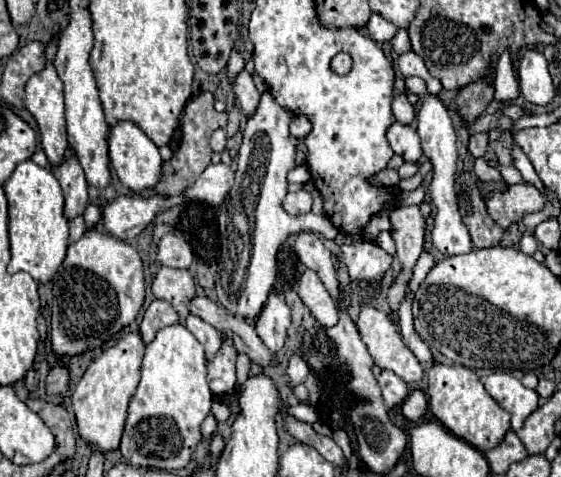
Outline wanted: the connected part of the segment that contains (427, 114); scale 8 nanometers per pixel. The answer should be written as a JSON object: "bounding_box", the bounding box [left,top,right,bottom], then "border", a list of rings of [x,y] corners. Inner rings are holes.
{"bounding_box":[417,94,473,256],"border":[[[425,94],[421,100],[421,108],[417,112],[417,132],[421,136],[423,154],[433,164],[433,182],[429,186],[429,196],[431,196],[431,204],[437,208],[437,212],[435,212],[435,224],[431,230],[431,242],[445,256],[465,254],[473,248],[473,244],[471,244],[471,238],[469,238],[465,226],[461,224],[461,214],[459,214],[457,198],[455,198],[455,162],[457,162],[455,140],[457,138],[455,138],[455,130],[453,130],[451,118],[447,114],[447,108],[433,94]]]}

